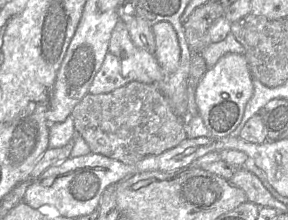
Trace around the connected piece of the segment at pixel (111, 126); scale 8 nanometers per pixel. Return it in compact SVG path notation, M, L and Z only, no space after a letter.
M130 81L109 93L87 93L71 112L76 134L82 136L90 151L127 165L134 165L146 156L156 156L177 146L187 138L184 122L172 111L157 85Z

